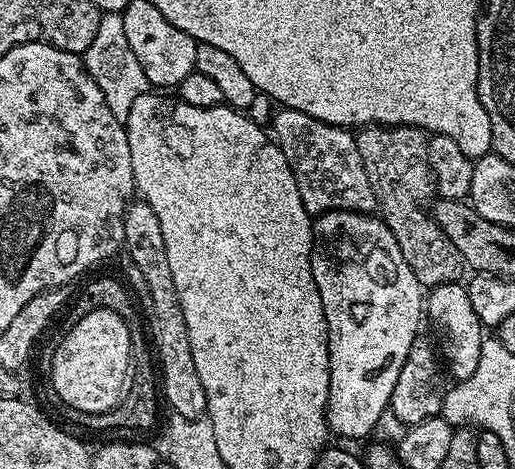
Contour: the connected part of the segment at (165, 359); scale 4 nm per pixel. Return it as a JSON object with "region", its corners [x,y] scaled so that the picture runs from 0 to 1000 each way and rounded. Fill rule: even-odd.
{"region":[[[256,431],[241,456],[241,507],[237,510],[243,535],[252,535],[252,554],[268,569],[276,597],[283,603],[283,623],[291,629],[291,657],[299,663],[299,742],[303,776],[315,783],[311,802],[311,836],[330,859],[330,878],[342,887],[383,896],[400,887],[400,842],[396,823],[388,823],[388,797],[381,797],[381,772],[373,772],[373,738],[365,738],[365,695],[357,695],[357,670],[350,661],[350,644],[342,635],[342,601],[334,601],[334,576],[326,569],[326,542],[318,535],[318,490],[311,490],[311,473],[295,439],[282,431]]]}

